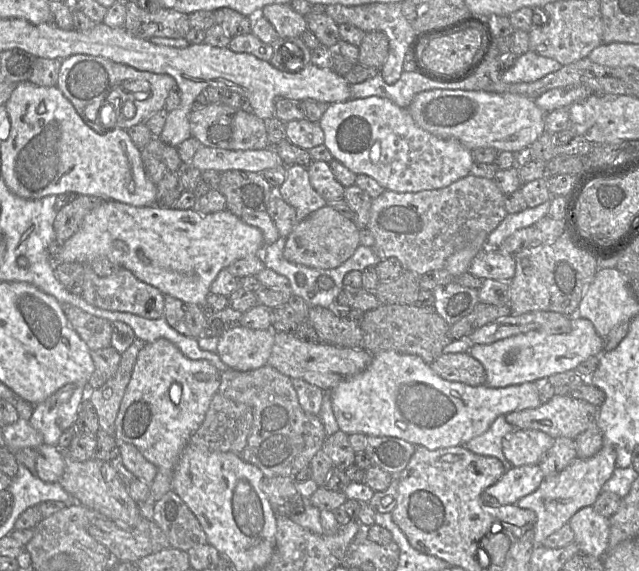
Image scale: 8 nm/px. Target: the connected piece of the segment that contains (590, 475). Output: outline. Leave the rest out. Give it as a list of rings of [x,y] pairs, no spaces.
[[[604,444],[594,456],[587,459],[575,458],[559,473],[545,477],[533,493],[518,500],[516,504],[520,508],[532,510],[536,514],[535,546],[543,545],[545,539],[569,523],[578,510],[592,506],[602,492],[602,486],[612,476],[615,468],[616,451],[612,445]]]

